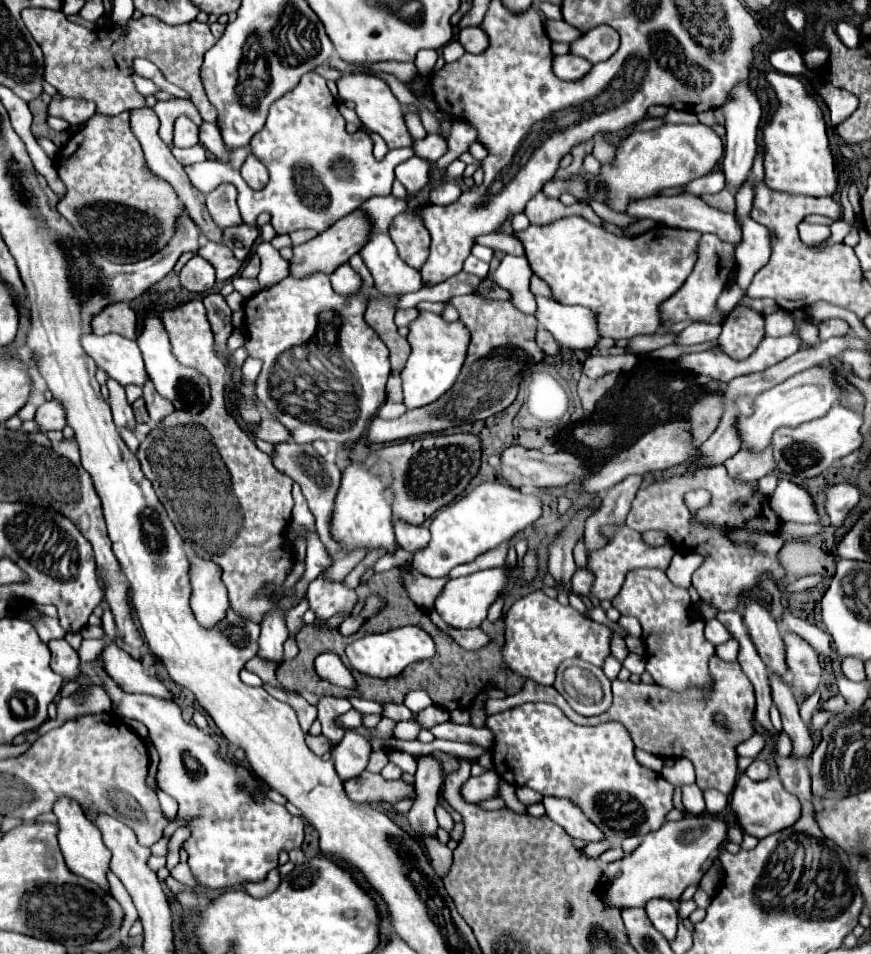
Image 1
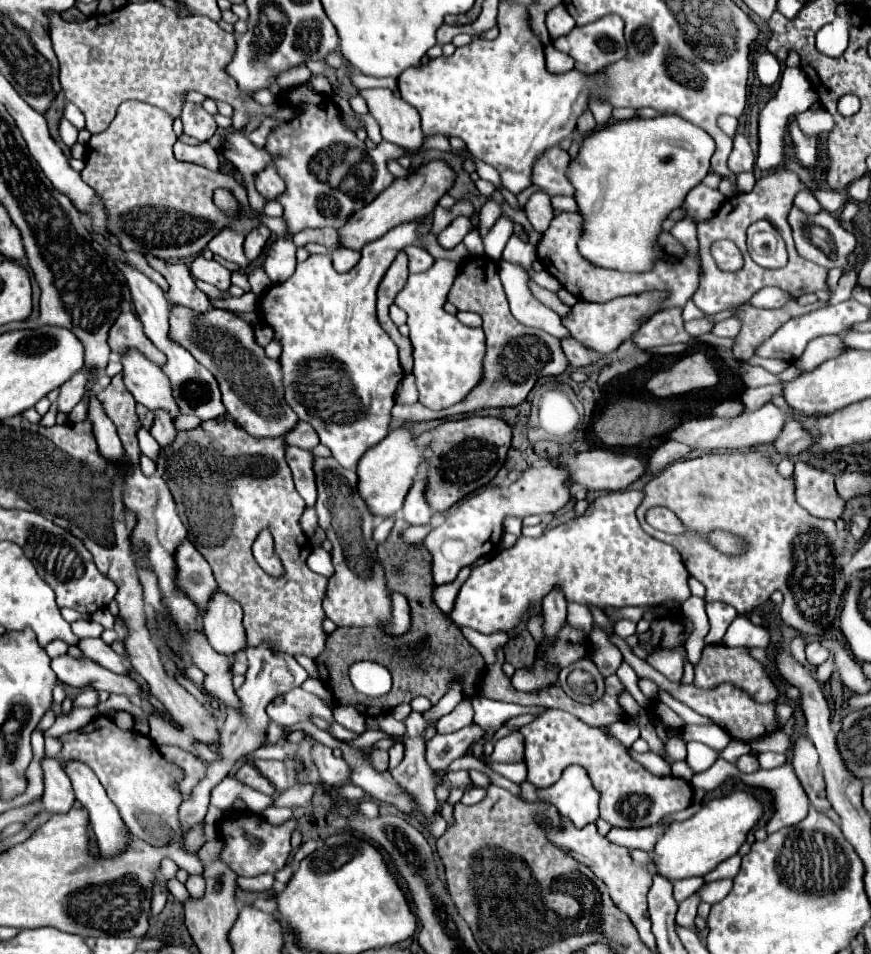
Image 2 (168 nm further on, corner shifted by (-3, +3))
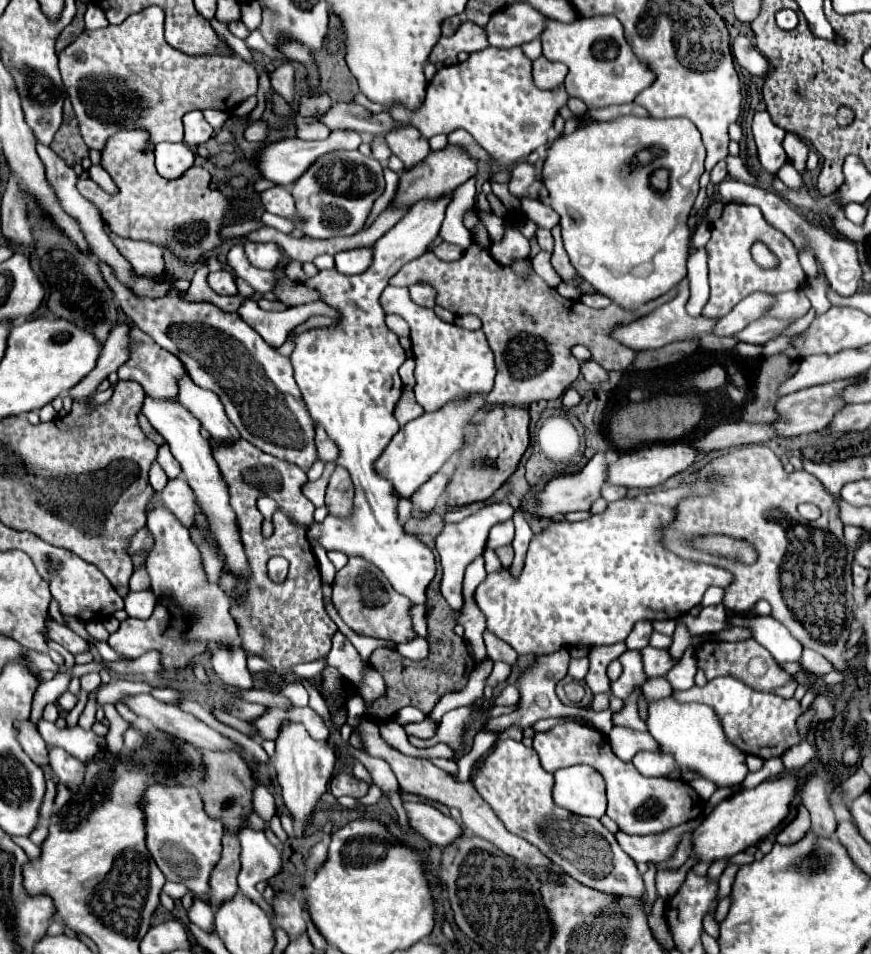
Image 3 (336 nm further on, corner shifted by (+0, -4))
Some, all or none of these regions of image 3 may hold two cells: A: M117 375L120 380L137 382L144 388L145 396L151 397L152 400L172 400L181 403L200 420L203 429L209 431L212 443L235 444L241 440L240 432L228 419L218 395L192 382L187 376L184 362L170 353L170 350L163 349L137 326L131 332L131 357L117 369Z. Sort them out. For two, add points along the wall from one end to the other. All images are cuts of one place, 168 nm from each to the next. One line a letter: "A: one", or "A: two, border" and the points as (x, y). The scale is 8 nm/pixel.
A: two, border (186, 376), (183, 375), (177, 379), (179, 401)

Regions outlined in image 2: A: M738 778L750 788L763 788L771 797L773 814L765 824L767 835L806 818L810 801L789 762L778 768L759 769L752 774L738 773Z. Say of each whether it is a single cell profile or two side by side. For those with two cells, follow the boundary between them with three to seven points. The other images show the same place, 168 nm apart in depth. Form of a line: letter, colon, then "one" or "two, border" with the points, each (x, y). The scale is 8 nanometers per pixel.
A: one

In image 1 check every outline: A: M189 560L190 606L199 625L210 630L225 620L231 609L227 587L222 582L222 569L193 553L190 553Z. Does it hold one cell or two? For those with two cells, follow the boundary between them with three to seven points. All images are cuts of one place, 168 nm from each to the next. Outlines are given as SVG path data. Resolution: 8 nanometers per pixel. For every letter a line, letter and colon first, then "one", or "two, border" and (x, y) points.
A: one

